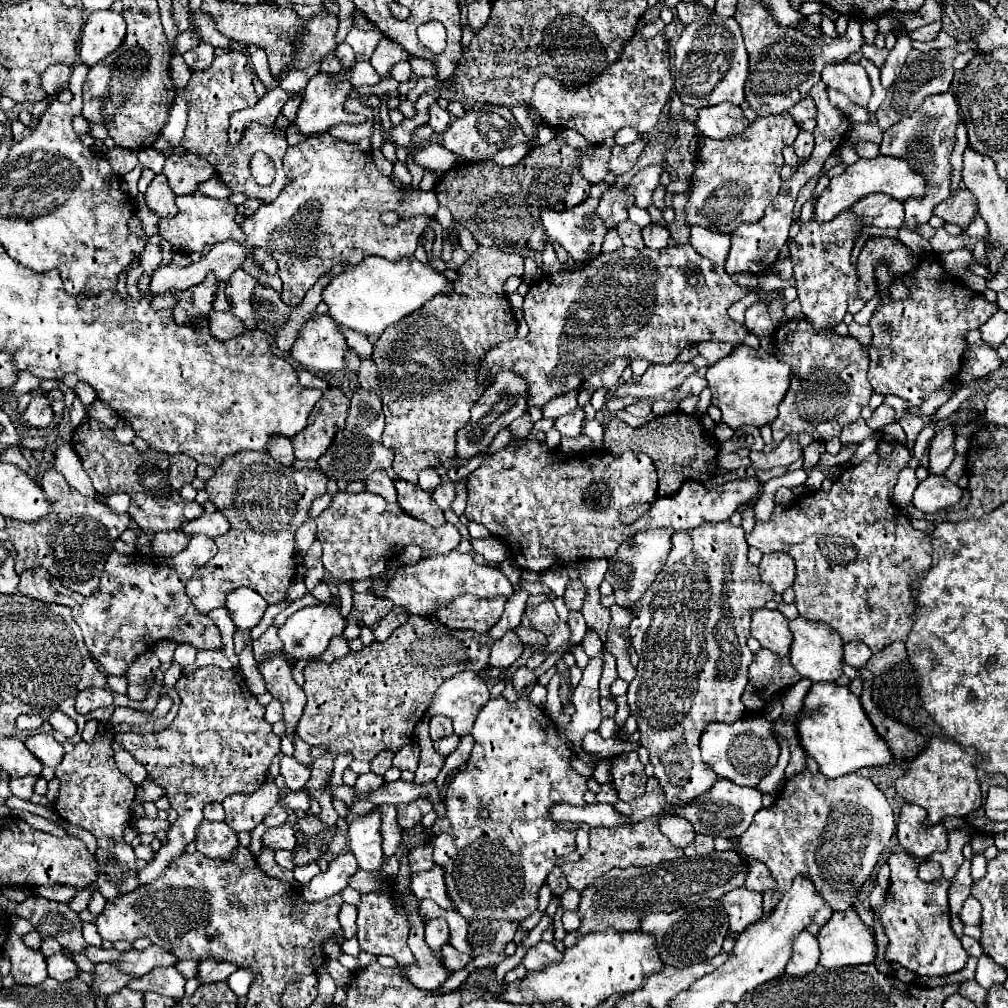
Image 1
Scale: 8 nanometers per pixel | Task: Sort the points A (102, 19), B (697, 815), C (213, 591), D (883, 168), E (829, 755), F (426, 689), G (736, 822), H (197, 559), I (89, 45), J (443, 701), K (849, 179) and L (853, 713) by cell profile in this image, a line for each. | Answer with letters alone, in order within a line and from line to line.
A I
B G
C
D K
E L
F
H
J

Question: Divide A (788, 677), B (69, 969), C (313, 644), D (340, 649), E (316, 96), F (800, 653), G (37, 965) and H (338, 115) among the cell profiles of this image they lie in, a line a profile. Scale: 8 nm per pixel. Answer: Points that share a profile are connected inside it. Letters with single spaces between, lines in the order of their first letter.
A
B
C
D
E H
F
G

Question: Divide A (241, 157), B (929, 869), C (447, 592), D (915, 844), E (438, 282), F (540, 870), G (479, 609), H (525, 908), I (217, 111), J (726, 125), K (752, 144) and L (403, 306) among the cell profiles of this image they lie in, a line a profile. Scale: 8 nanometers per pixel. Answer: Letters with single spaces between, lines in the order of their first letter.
A I
B
C
D
E L
F H
G
J
K

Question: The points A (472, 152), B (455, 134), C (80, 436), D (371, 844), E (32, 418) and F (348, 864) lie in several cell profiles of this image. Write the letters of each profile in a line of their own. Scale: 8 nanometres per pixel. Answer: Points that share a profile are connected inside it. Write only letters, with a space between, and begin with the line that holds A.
A B
C
D
E
F

